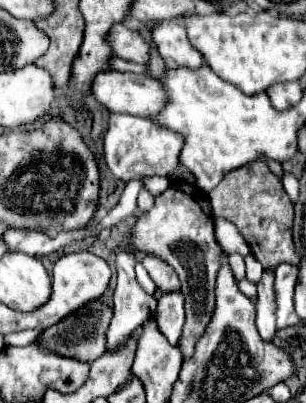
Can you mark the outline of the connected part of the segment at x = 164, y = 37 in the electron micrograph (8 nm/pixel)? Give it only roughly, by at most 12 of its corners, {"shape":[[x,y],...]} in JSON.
{"shape":[[180,20],[152,26],[152,40],[166,62],[204,64]]}

